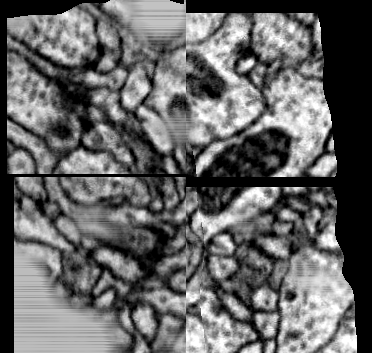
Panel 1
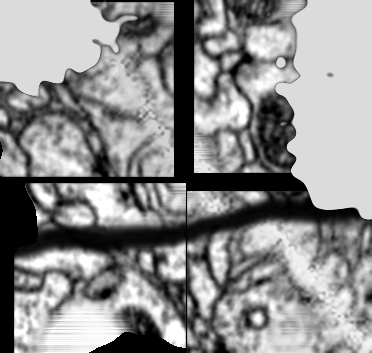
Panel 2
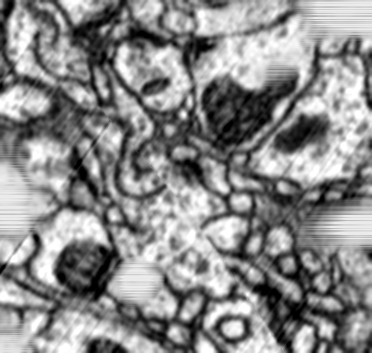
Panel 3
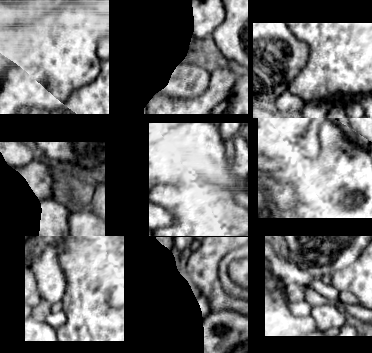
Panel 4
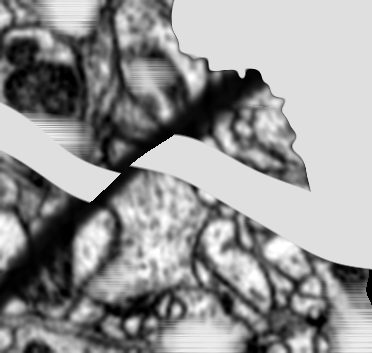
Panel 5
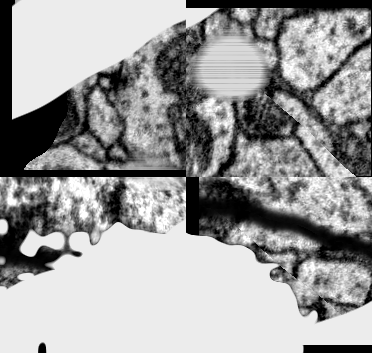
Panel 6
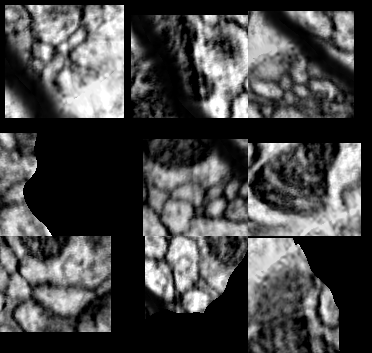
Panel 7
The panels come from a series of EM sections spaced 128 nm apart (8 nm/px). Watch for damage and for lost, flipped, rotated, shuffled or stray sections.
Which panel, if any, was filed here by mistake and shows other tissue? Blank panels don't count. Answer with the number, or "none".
6

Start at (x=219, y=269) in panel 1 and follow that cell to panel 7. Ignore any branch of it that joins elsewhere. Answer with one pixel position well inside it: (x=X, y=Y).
(x=183, y=256)

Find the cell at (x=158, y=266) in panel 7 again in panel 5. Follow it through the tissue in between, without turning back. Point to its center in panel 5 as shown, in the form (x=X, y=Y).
(x=300, y=337)

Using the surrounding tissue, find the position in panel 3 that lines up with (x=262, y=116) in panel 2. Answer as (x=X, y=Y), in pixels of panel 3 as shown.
(x=205, y=87)

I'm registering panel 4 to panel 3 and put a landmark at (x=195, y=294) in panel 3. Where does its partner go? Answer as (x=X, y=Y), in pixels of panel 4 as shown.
(x=369, y=86)

